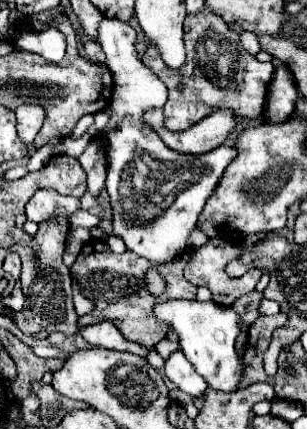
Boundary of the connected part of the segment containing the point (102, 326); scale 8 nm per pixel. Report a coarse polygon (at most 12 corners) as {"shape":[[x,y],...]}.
{"shape":[[112,322],[80,330],[82,338],[100,348],[128,350],[146,356],[148,348],[124,340]]}

